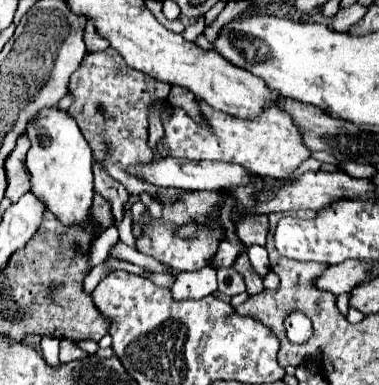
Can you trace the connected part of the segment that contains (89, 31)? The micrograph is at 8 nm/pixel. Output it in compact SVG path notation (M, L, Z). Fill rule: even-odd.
M88 21L88 25L86 25L84 41L86 41L86 49L88 49L88 51L100 51L100 49L106 49L106 47L110 45L110 43L106 43L108 39L102 37L102 35L96 31L96 27L94 27L92 21Z

